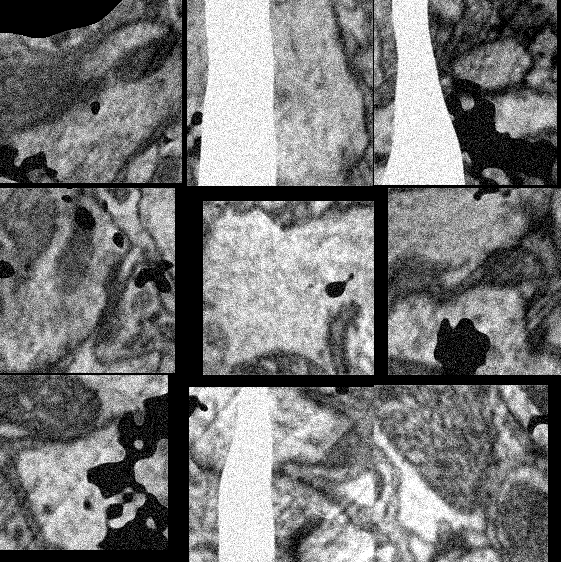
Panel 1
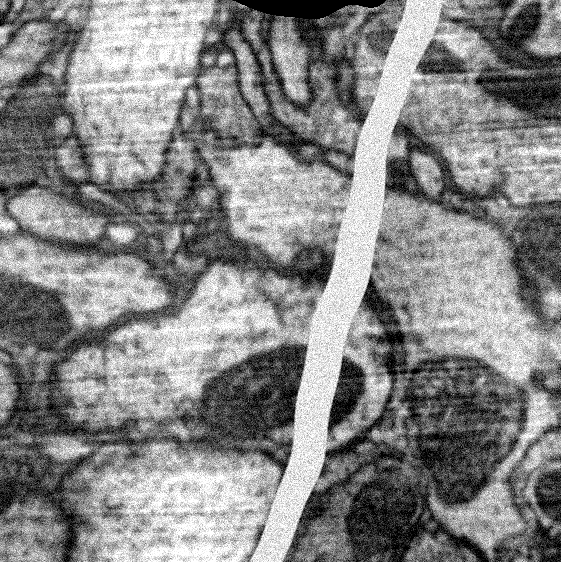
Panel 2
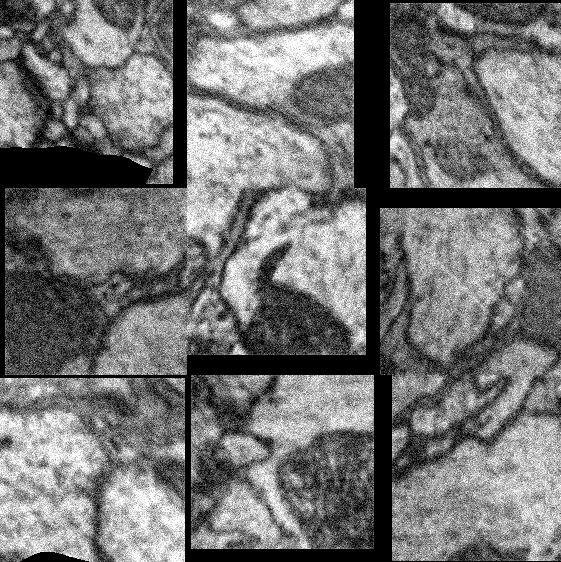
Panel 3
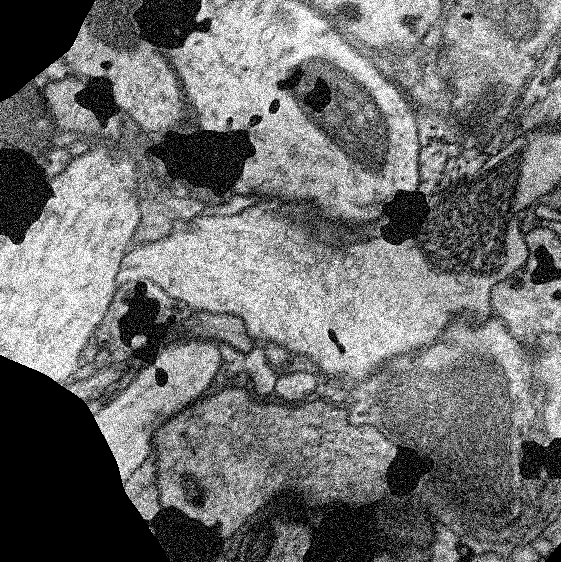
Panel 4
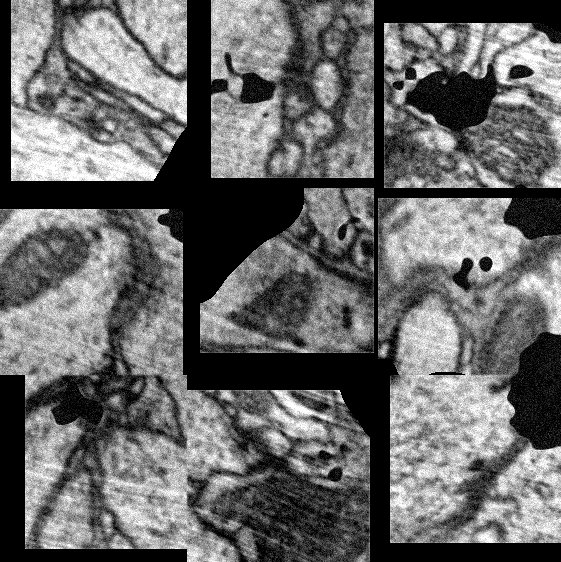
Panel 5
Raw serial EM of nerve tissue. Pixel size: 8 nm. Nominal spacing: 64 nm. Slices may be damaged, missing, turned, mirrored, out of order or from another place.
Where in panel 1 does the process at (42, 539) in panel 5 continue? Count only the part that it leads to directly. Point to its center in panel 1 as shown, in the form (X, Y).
(488, 68)

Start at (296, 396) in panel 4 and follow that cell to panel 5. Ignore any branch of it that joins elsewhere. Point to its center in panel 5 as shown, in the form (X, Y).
(327, 85)

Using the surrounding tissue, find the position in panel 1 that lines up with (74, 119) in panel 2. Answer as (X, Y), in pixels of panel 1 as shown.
(367, 152)

